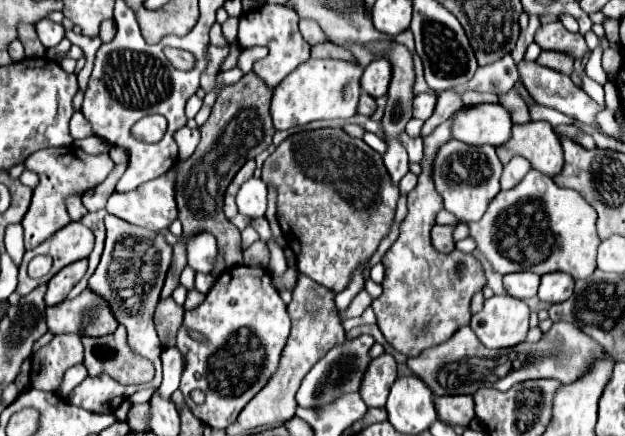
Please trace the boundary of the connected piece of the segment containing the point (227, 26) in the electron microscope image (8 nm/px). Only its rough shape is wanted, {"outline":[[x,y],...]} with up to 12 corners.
{"outline":[[230,17],[222,23],[222,31],[228,43],[236,41],[238,19]]}

